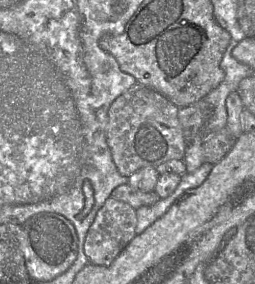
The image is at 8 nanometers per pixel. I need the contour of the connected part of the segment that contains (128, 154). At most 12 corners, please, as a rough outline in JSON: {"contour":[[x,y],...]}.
{"contour":[[138,82],[112,102],[121,175],[183,160],[178,110]]}

